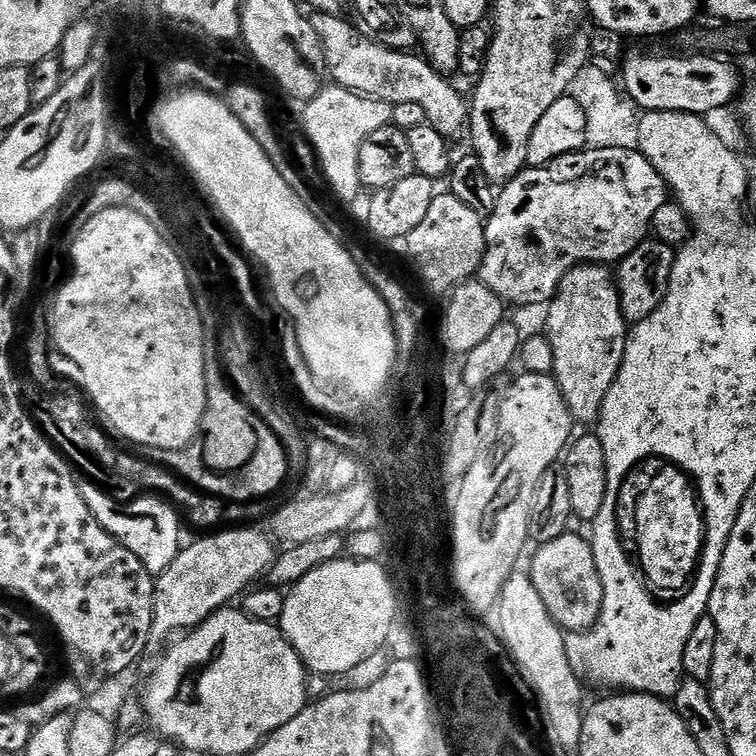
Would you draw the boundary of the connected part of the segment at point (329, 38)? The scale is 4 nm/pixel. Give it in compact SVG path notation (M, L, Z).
M331 11L316 12L311 17L314 30L318 34L318 42L322 42L322 54L324 55L324 68L332 75L333 85L349 88L351 92L356 92L360 96L369 96L375 100L381 100L387 104L401 104L402 102L414 102L421 110L426 110L428 123L438 130L438 134L449 138L465 135L470 124L470 104L454 85L449 77L437 72L423 55L415 54L408 50L397 50L388 48L385 44L378 44L370 36L364 35L359 27L351 19L343 20L340 16L332 16Z

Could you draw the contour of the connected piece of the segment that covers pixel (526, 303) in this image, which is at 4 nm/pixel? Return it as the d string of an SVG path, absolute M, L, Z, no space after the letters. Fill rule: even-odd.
M585 147L579 152L571 152L562 158L554 158L549 164L543 164L541 168L525 167L524 171L518 173L513 180L508 181L499 189L492 215L487 217L484 225L486 250L480 263L478 278L487 288L494 290L494 294L498 294L498 298L502 298L505 305L521 304L524 308L530 307L531 304L547 305L560 289L562 278L566 278L566 274L571 268L576 268L579 264L616 266L620 261L625 260L638 245L644 243L649 235L654 214L658 214L658 210L662 210L662 206L669 203L669 200L670 189L667 182L654 170L654 166L650 166L650 162L637 149L590 149Z

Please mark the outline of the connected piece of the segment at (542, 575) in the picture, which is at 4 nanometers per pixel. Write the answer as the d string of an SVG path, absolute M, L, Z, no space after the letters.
M565 534L554 538L554 542L539 545L532 556L530 577L534 589L538 590L539 597L545 603L546 610L560 628L568 632L586 632L596 625L596 619L602 610L602 578L598 578L598 566L594 562L591 543L585 537L583 540L580 536L572 535Z

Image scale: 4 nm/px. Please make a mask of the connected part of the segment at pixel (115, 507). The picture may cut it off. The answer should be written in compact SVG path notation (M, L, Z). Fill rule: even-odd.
M91 482L80 484L82 498L86 502L92 517L102 526L102 530L110 533L121 548L130 550L130 554L134 554L134 558L138 558L138 562L142 562L142 566L146 566L148 572L153 574L164 572L166 566L170 566L170 562L174 562L174 558L180 553L182 547L182 541L180 541L181 517L178 515L177 509L171 503L160 498L152 498L156 500L132 500L129 504L119 504L114 497L107 496L104 492L107 491L99 484Z

